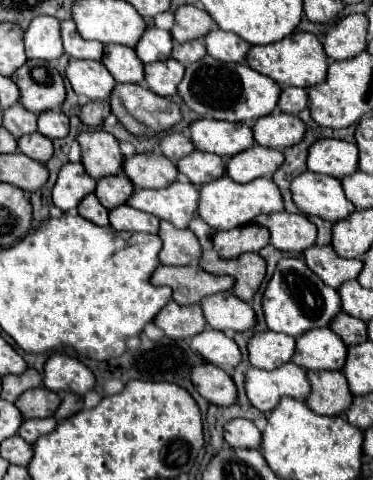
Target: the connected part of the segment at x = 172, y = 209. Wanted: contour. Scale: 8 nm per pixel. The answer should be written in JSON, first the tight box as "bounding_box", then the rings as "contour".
{"bounding_box":[128,174,200,228],"contour":[[[184,174],[178,180],[160,190],[136,190],[128,206],[148,212],[160,220],[172,222],[176,228],[188,228],[190,220],[198,212],[200,192]]]}

